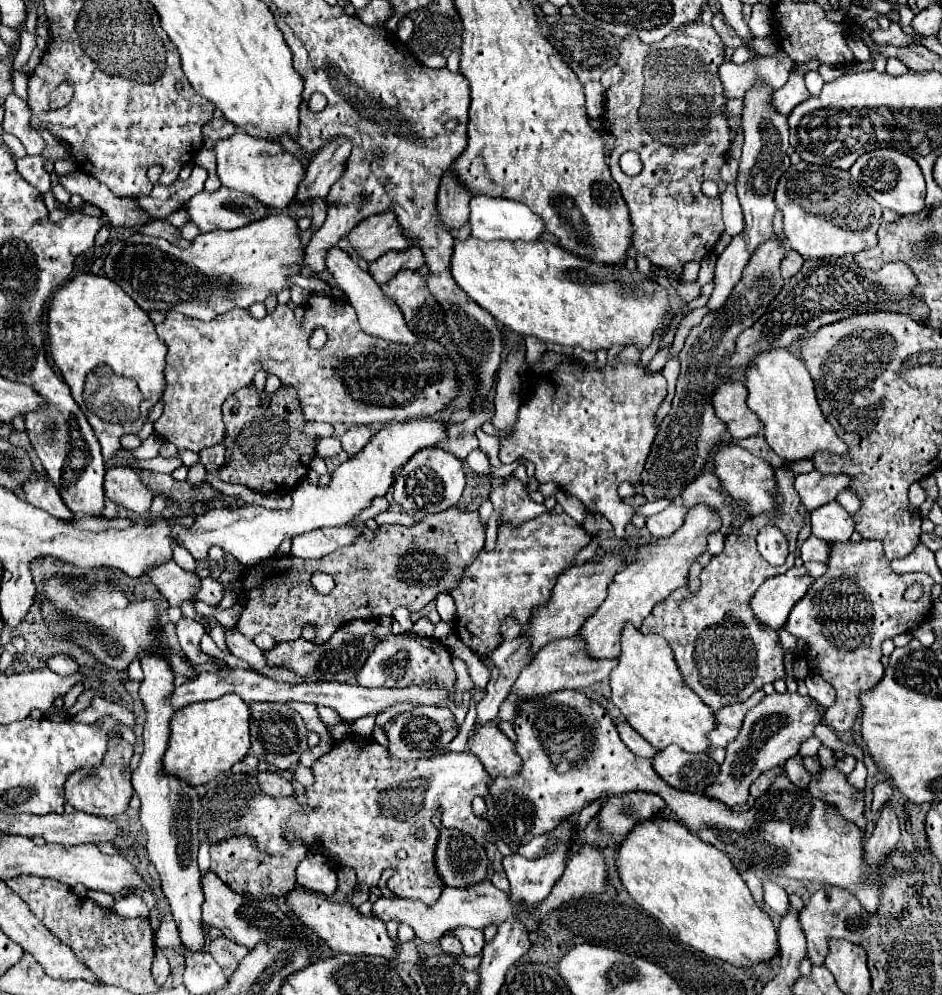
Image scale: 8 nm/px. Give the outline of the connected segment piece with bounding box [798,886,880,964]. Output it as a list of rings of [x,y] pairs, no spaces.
[[[826,886],[826,888],[820,888],[808,906],[804,906],[804,910],[798,914],[798,922],[800,922],[800,928],[806,936],[806,960],[810,960],[812,964],[822,964],[826,954],[828,954],[828,940],[832,938],[846,938],[854,944],[862,944],[862,940],[874,936],[878,930],[880,930],[880,922],[878,922],[878,916],[868,916],[860,902],[848,892],[848,890],[842,890],[842,888],[836,888],[836,886]]]

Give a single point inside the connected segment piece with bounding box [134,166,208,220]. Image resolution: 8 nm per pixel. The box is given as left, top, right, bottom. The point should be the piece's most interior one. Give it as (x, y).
(162, 200)

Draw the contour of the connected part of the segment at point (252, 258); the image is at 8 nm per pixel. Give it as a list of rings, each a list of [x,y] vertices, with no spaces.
[[[274,214],[240,226],[236,230],[212,230],[206,234],[198,234],[188,248],[180,248],[170,244],[164,238],[148,236],[148,234],[132,234],[126,240],[118,240],[106,260],[104,270],[106,276],[116,282],[142,310],[176,310],[190,318],[200,318],[204,322],[214,320],[216,316],[232,310],[232,308],[248,308],[252,302],[264,302],[268,294],[290,288],[288,278],[298,274],[302,266],[302,246],[298,238],[298,226],[290,216]]]

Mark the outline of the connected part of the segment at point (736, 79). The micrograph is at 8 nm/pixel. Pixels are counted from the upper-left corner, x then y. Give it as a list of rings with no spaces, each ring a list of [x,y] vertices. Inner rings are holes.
[[[778,52],[774,56],[758,56],[758,60],[750,60],[744,64],[734,64],[726,60],[720,64],[718,74],[724,88],[724,96],[730,98],[742,98],[748,88],[756,82],[768,82],[772,88],[782,88],[790,76],[794,62],[784,56],[784,52]]]

